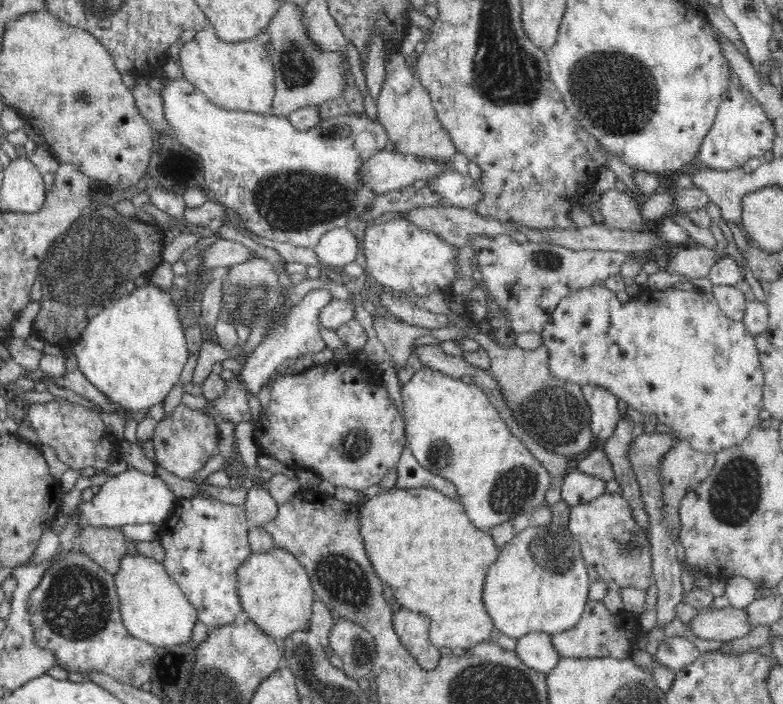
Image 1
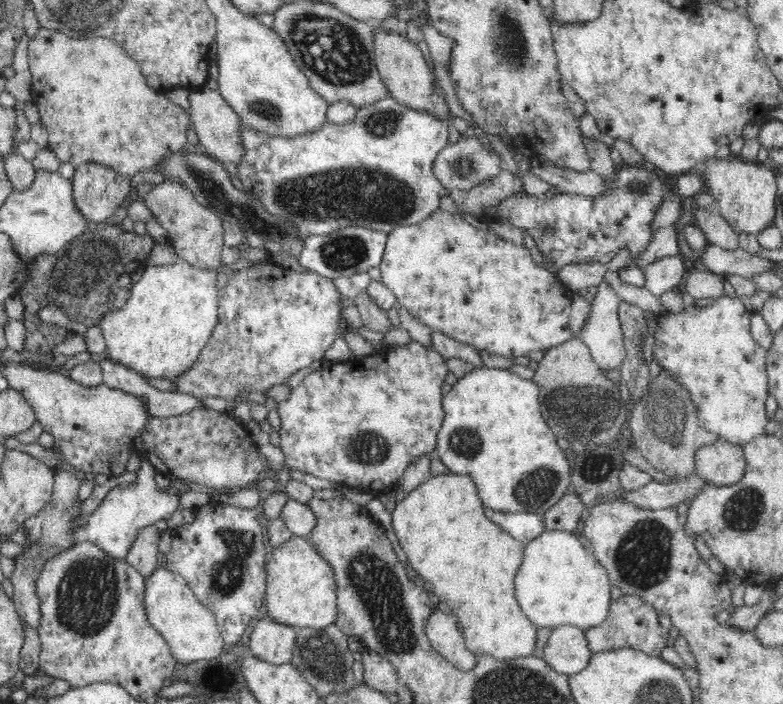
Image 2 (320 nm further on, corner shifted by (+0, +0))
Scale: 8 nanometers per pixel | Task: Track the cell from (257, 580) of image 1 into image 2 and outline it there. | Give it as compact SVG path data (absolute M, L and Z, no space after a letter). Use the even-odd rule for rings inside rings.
M293 536L274 548L267 559L265 569L266 616L276 623L291 627L322 630L326 626L335 624L337 581L334 572L306 537Z

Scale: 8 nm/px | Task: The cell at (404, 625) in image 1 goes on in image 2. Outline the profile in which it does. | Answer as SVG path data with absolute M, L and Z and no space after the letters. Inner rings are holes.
M436 610L424 626L430 645L456 669L472 669L476 655L468 650L456 615Z

